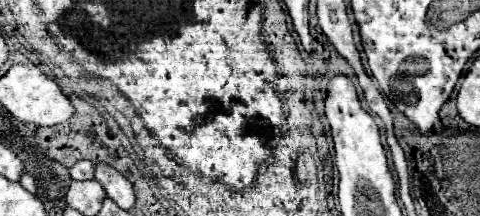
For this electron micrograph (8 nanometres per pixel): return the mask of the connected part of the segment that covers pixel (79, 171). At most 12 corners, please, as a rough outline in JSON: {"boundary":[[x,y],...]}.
{"boundary":[[80,160],[70,168],[72,180],[92,180],[94,162]]}

